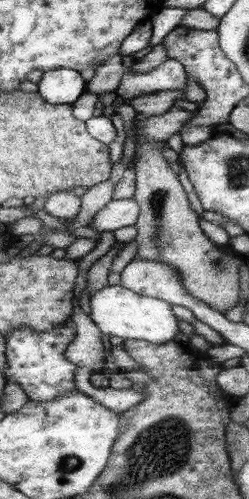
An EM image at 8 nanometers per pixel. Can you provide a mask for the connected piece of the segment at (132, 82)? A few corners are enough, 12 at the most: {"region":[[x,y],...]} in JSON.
{"region":[[169,59],[138,74],[128,67],[117,94],[135,98],[180,91],[185,99],[186,66]]}

